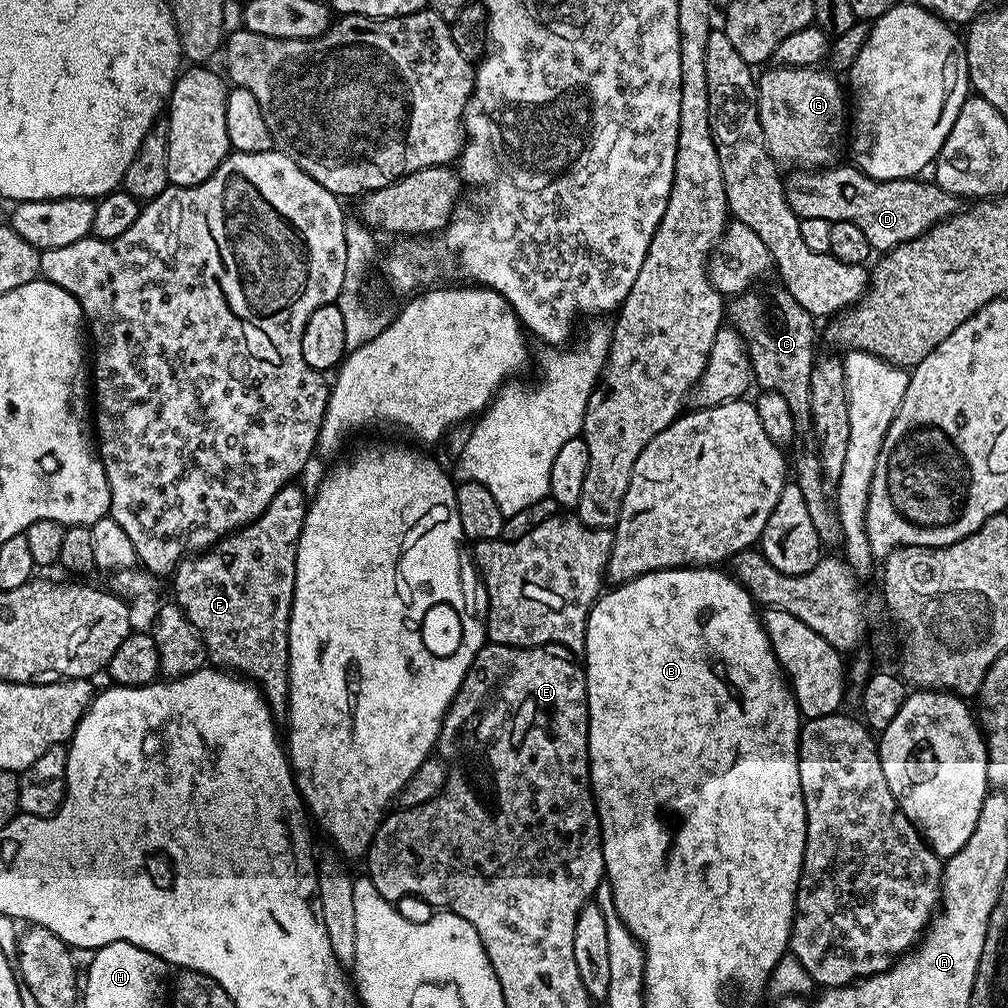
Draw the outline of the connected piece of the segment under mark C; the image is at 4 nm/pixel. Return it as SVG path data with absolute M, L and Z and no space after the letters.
M776 286L773 292L768 292L765 296L759 296L756 290L741 292L727 305L726 316L730 321L731 327L736 329L748 349L748 359L752 361L752 375L755 383L766 392L782 394L786 398L786 403L790 405L790 414L794 417L794 434L796 435L791 442L790 472L794 477L794 482L798 490L802 490L802 498L806 498L806 510L810 510L810 518L814 522L814 530L818 530L818 538L821 545L828 550L836 550L844 543L842 534L842 522L838 518L836 501L829 485L822 474L822 458L818 455L818 442L812 433L812 415L810 414L810 374L812 365L818 359L816 352L816 336L818 340L818 328L814 325L814 318L794 298L789 292L784 291L783 287Z

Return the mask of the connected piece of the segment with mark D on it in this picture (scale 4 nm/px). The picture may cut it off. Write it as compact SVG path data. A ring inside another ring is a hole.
M851 163L838 164L819 170L793 171L793 176L784 180L788 204L792 213L801 220L822 218L829 222L854 222L854 226L866 234L866 242L870 242L877 253L883 254L918 238L958 211L957 197L939 188L935 182L928 181L927 184L924 178L875 180Z

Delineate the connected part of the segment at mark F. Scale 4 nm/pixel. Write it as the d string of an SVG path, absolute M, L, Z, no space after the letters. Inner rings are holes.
M293 482L278 490L264 513L257 520L251 520L245 528L230 533L199 554L181 559L174 573L176 581L172 584L176 591L174 603L186 614L186 618L190 618L194 630L198 630L208 651L208 660L217 669L251 680L264 693L268 709L276 718L284 718L288 714L288 619L292 613L296 581L298 538L302 534L310 503L309 497L304 497L298 485Z

